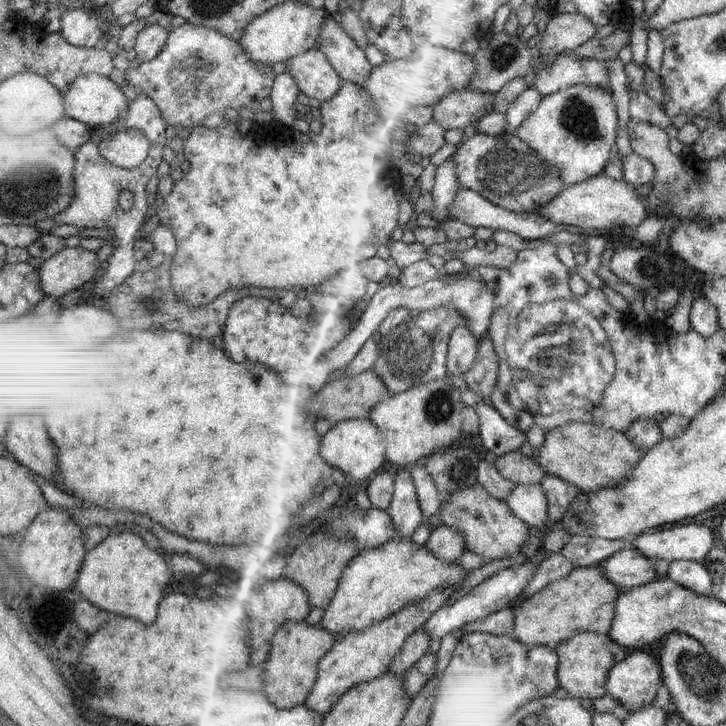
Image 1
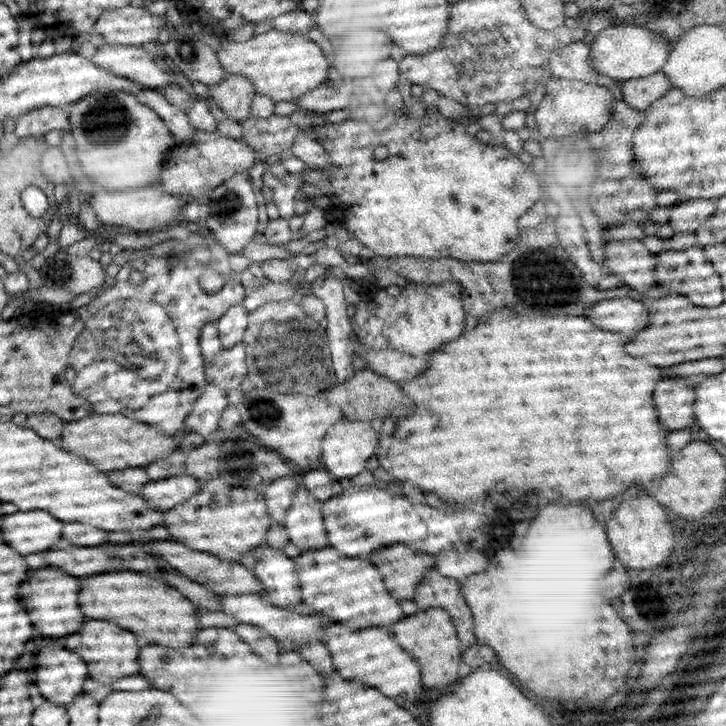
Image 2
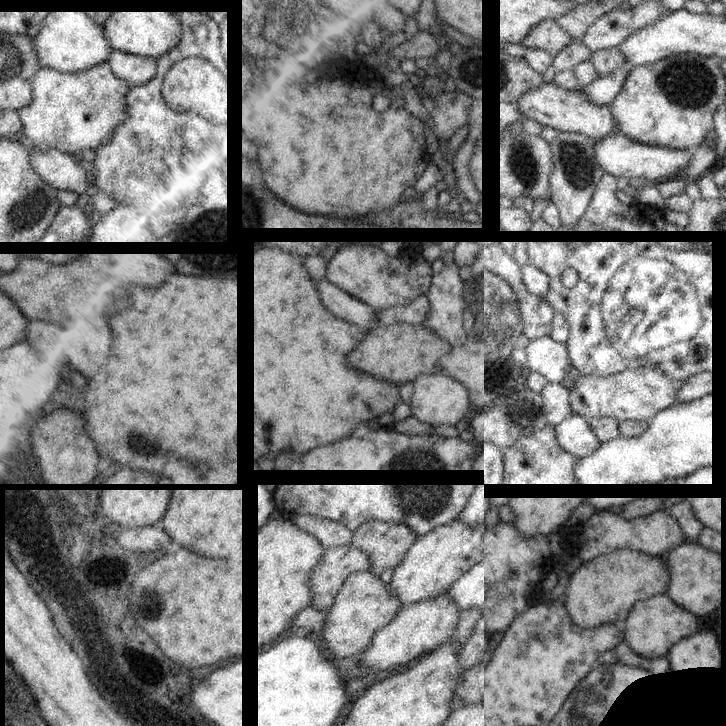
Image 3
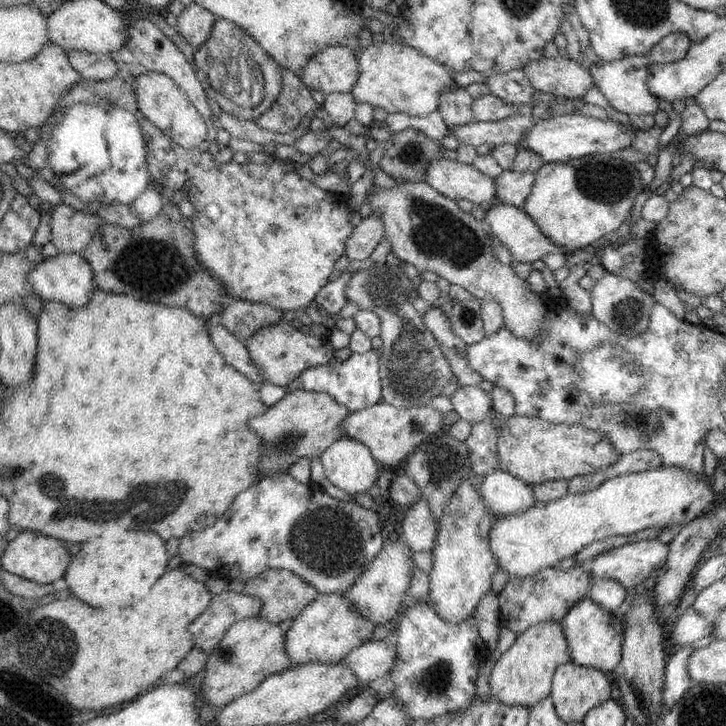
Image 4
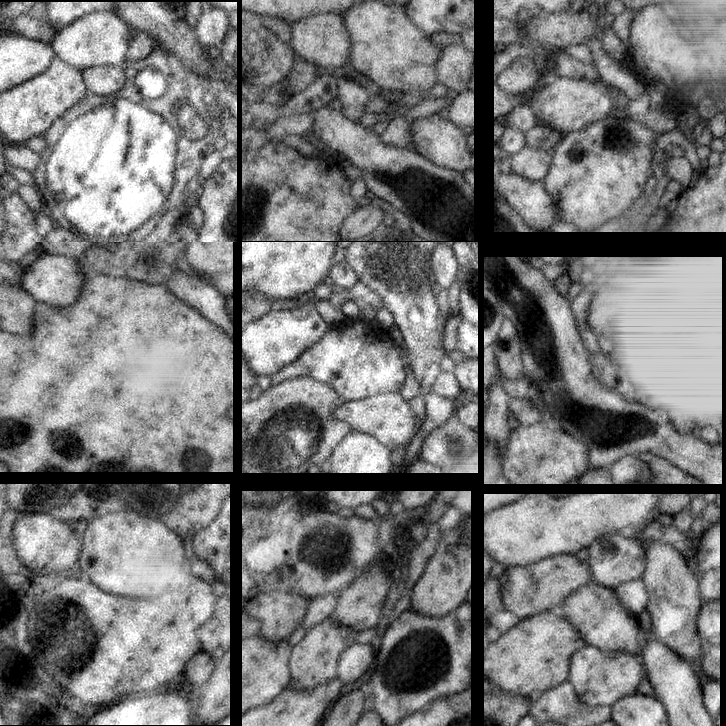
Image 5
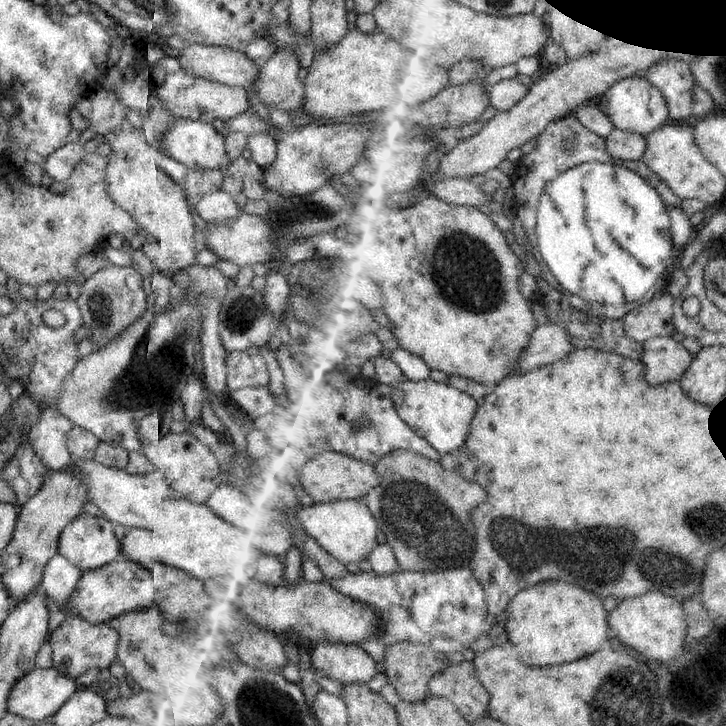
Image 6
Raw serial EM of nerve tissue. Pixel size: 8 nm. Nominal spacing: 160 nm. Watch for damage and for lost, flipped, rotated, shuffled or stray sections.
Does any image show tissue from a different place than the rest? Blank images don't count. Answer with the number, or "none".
none

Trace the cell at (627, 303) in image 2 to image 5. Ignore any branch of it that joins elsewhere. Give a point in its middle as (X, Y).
(58, 281)

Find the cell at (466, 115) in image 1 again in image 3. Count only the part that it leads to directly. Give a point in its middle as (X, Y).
(549, 35)

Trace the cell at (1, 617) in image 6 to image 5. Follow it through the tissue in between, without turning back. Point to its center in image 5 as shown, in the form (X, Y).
(714, 619)

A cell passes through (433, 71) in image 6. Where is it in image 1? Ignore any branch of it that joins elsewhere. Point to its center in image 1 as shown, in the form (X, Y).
(311, 71)

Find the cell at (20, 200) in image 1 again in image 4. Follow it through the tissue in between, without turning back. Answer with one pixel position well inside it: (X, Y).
(22, 96)

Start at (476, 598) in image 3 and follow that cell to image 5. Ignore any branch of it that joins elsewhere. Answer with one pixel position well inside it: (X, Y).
(353, 664)

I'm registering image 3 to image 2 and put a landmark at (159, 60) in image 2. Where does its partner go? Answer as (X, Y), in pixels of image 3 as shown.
(638, 14)

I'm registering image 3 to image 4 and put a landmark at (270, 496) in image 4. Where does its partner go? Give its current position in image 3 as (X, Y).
(353, 438)

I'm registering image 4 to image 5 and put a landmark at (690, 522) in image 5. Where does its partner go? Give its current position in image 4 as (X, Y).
(683, 524)

